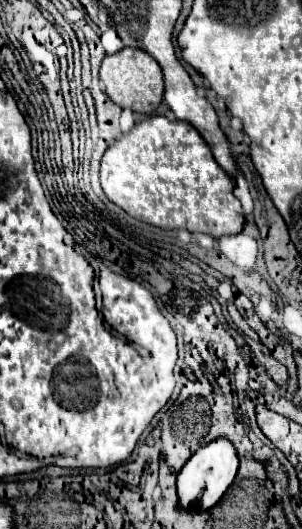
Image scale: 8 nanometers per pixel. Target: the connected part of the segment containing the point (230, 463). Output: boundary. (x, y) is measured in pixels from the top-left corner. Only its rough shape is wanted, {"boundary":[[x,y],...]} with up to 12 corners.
{"boundary":[[227,439],[201,447],[177,475],[179,509],[207,511],[239,459]]}

